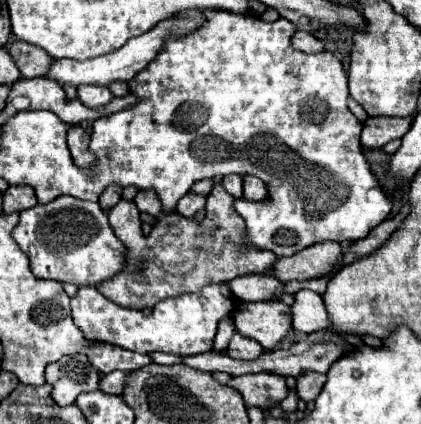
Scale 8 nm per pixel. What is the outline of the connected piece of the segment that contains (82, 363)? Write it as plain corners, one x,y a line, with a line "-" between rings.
84,354
62,356
58,362
46,366
46,382
52,386
50,396
58,406
74,404
82,392
98,390
98,370

